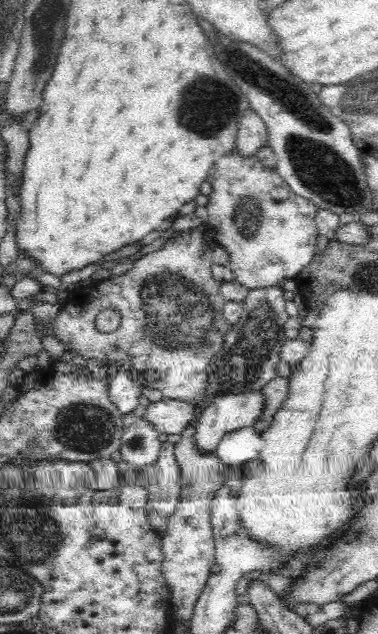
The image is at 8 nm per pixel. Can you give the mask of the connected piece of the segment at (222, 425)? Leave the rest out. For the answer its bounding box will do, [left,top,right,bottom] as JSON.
[195,390,265,453]

